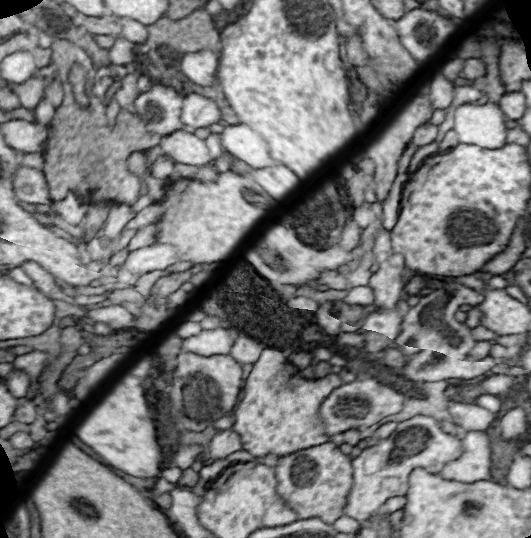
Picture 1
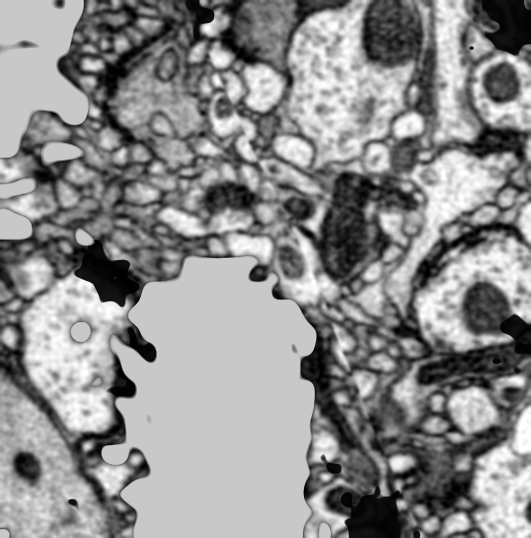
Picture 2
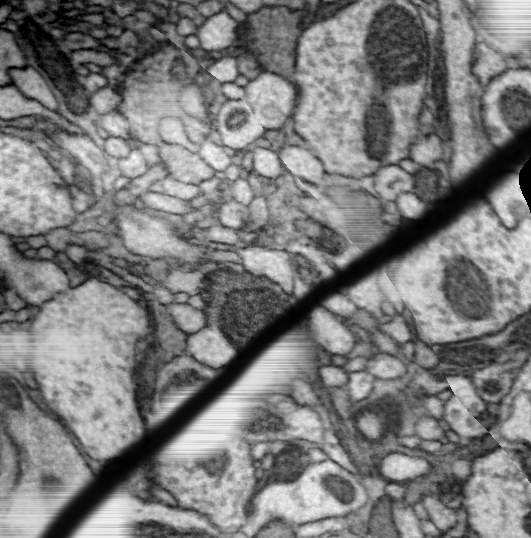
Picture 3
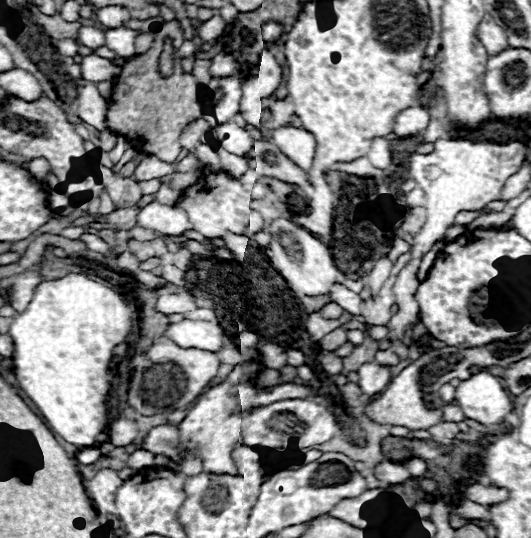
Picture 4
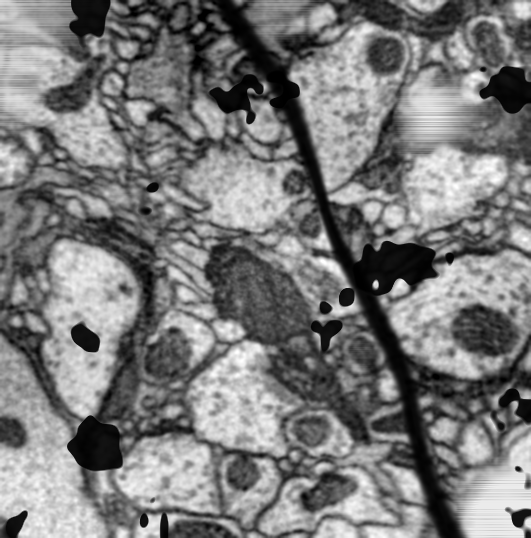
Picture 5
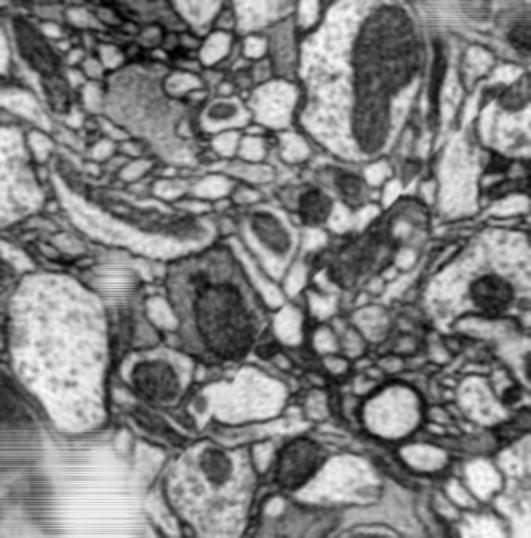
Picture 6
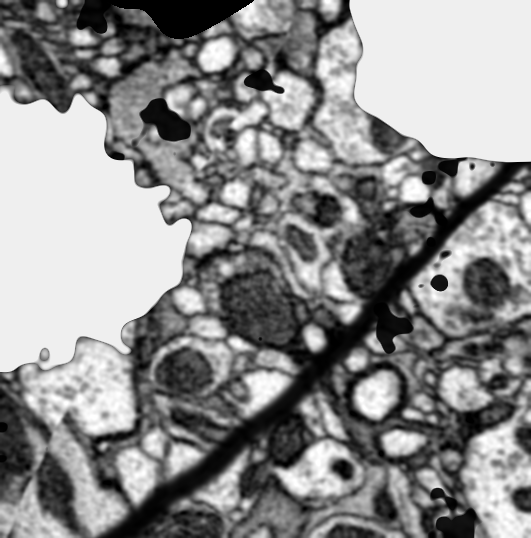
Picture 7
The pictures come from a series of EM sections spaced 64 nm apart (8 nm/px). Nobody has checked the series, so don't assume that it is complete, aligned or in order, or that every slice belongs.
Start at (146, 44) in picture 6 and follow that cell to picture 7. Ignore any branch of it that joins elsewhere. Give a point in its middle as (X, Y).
(114, 47)

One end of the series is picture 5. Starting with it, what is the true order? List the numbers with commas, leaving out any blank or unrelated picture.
5, 1, 4, 2, 3, 7, 6

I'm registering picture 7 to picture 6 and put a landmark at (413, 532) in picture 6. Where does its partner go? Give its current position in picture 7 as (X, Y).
(390, 518)

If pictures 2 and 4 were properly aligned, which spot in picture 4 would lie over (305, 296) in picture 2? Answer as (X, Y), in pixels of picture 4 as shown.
(308, 275)

